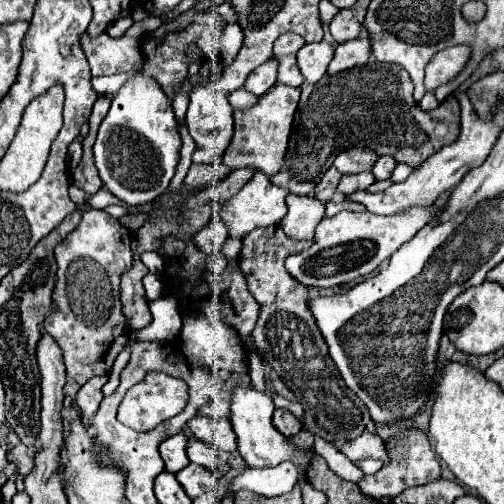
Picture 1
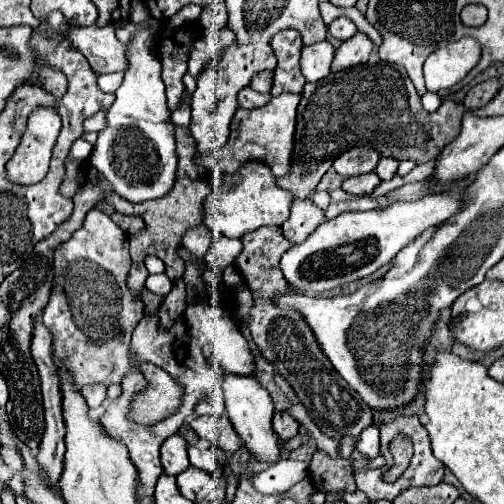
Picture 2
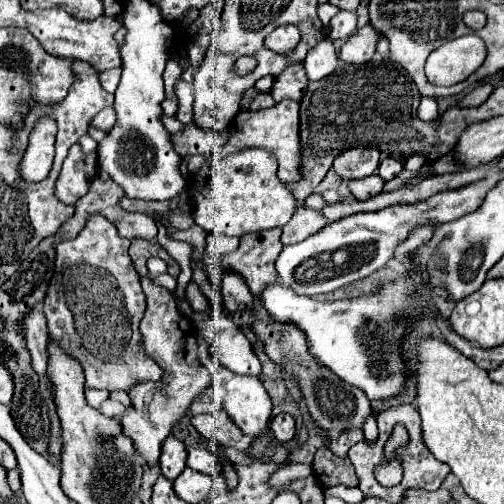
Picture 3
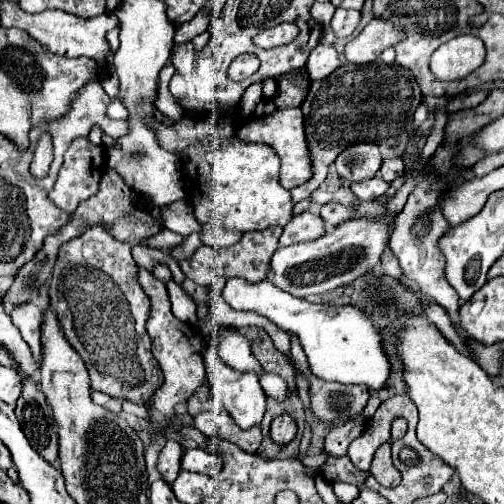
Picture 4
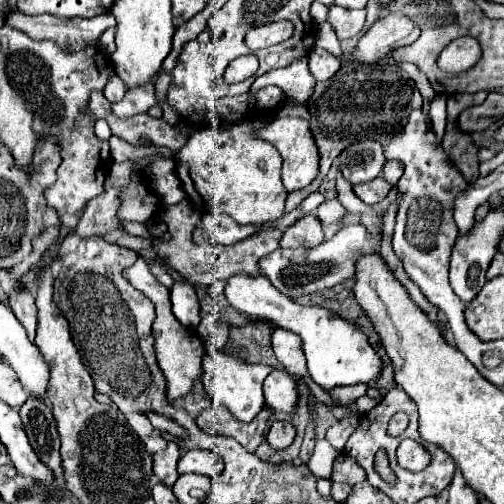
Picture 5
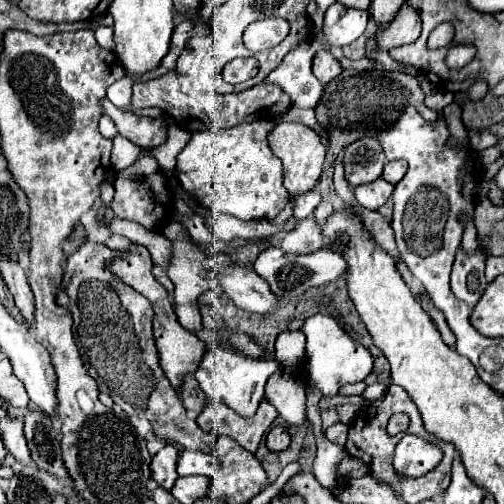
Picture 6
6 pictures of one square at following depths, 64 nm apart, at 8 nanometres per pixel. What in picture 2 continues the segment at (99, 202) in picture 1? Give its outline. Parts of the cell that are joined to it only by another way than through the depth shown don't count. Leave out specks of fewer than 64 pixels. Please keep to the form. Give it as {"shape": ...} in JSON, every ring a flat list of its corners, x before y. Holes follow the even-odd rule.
{"shape":[[188,176,178,178,174,190,164,196,164,198,156,198,156,200,146,200,140,204,132,204,128,200,124,200,122,196,116,196,111,191,107,181,102,181,102,188,108,192,105,203,112,205,116,210,122,210,126,214,140,214,146,222,146,228,140,230,134,240,130,240,130,256,132,256,132,270,128,274,128,288,136,294,142,292,144,282,146,282,146,266,144,266,144,256,166,256,168,260,174,260,174,280,178,280,184,274,184,260,176,254,176,246,182,242,182,236,188,228,192,226,200,226,202,224,202,200,210,194,210,184,202,182,202,180,190,180]]}

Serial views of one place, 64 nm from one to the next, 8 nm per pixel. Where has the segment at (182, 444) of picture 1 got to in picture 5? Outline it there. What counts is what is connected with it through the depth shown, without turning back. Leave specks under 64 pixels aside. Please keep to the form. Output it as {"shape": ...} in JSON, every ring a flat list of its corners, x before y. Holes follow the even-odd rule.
{"shape":[[168,442,164,450,154,454,154,474,168,488,174,486,174,482,178,480,178,472,176,472,178,458,180,458,180,448,176,442]]}

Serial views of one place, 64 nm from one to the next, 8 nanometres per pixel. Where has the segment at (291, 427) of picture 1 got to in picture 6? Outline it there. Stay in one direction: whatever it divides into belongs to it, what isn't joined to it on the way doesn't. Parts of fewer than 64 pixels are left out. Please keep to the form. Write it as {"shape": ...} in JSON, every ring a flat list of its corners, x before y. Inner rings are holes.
{"shape":[[274,426,266,436,266,448,270,452,282,452,288,448,288,444,290,444,290,436,284,426]]}

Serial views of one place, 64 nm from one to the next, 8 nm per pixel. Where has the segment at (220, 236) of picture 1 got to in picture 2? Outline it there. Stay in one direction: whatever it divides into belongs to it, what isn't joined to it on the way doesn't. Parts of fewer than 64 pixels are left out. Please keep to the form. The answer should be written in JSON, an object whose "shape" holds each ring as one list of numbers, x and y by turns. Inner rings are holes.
{"shape":[[204,226,190,228,186,236,182,236,182,246,188,246,188,252,196,258,202,258,212,244,212,234]]}

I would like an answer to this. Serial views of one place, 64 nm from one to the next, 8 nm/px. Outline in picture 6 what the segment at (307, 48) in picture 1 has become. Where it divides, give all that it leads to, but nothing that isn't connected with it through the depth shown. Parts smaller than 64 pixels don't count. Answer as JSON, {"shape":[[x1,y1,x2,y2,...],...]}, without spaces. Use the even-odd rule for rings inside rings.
{"shape":[[318,52,316,58,314,58,312,70,314,70,314,76,318,80,328,84,328,80,334,80,336,76,340,76,342,66,340,66,340,62,330,52]]}

